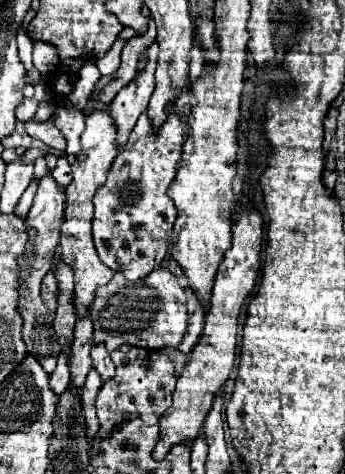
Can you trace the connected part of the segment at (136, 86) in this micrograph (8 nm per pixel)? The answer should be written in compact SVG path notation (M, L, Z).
M154 41L148 47L146 53L146 67L136 73L136 77L122 87L114 101L112 101L112 115L116 117L116 125L120 127L120 145L122 149L124 141L128 141L128 133L138 121L138 115L148 107L150 95L154 91L154 69L156 69L156 59L158 59L158 41Z

